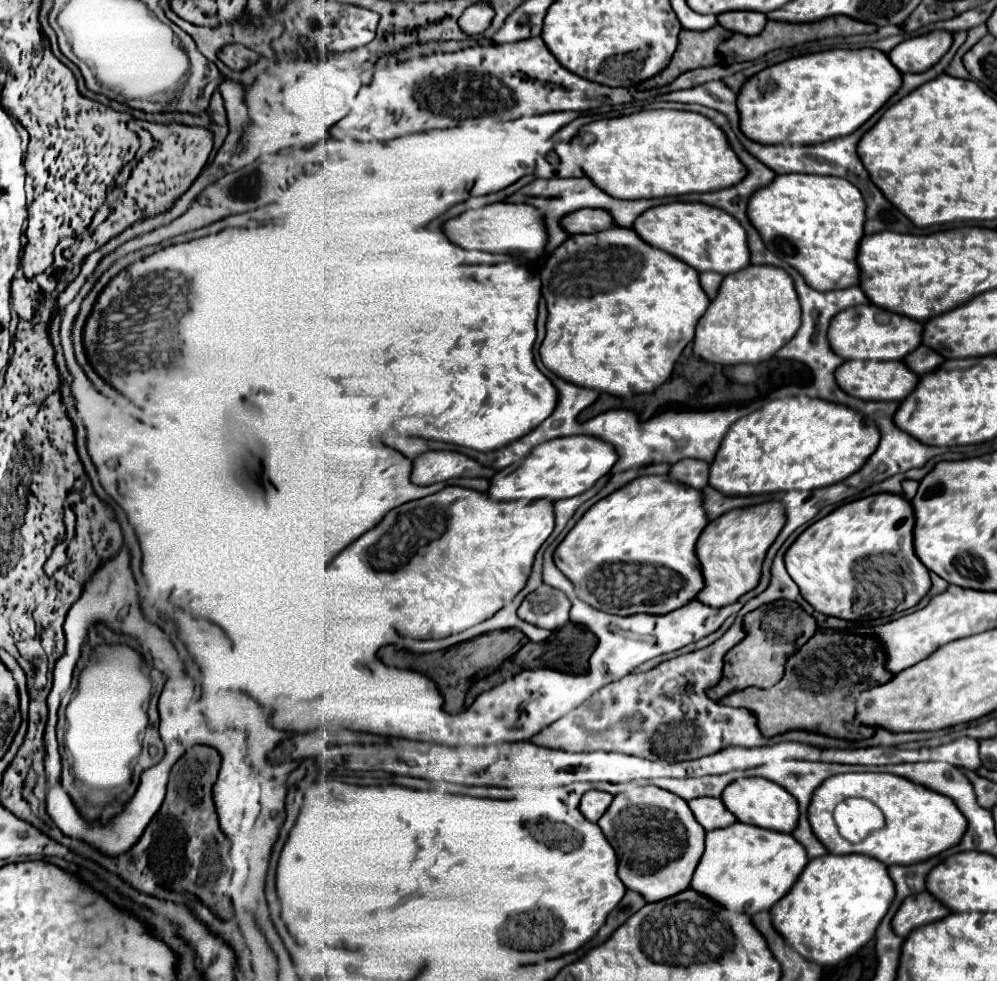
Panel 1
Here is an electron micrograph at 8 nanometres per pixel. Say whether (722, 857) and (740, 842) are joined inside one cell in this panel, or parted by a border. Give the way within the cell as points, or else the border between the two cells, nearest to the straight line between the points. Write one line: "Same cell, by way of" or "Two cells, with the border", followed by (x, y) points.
Same cell, by way of (734, 855)

